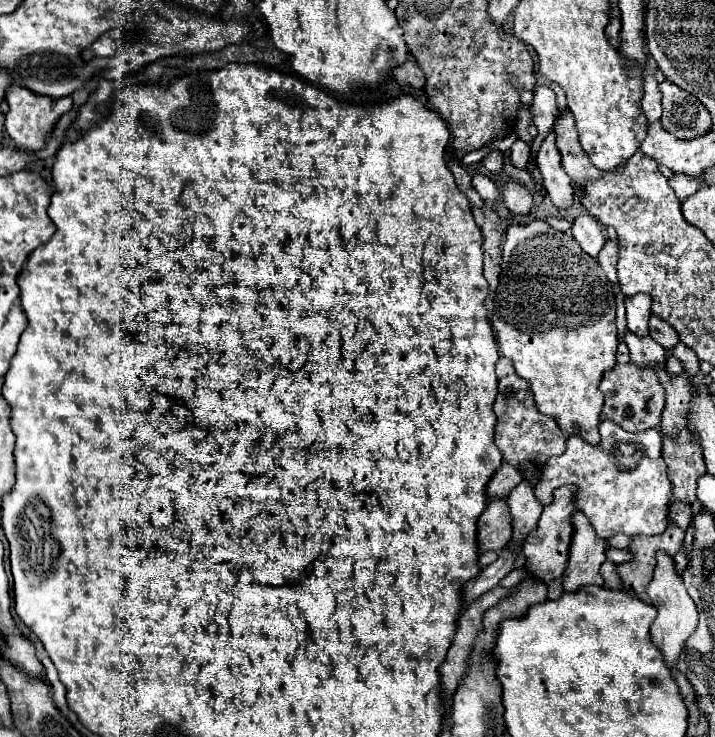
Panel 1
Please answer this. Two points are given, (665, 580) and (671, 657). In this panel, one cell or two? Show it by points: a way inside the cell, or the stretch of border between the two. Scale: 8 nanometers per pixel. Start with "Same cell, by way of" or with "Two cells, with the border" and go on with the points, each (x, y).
Same cell, by way of (671, 616)

